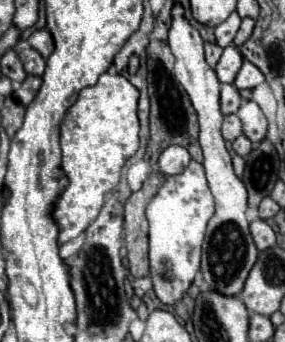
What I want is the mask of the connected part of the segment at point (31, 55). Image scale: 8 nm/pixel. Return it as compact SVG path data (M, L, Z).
M32 47L22 49L22 51L20 51L20 59L22 59L24 69L26 69L28 75L38 75L38 77L40 77L40 75L44 73L46 61L42 59L42 55L40 55L36 49L32 49Z

